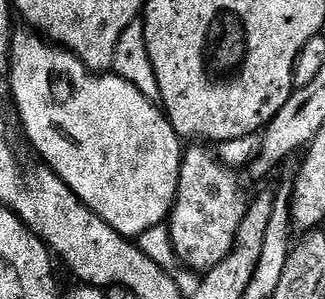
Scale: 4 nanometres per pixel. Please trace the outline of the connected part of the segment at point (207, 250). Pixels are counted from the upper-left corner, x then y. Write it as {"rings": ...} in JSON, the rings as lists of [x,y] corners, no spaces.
{"rings":[[[204,145],[189,147],[192,148],[183,152],[180,161],[176,204],[172,206],[172,214],[168,216],[166,226],[172,235],[172,244],[181,264],[197,273],[203,273],[218,265],[218,261],[225,259],[232,250],[238,225],[250,199],[244,196],[240,175],[221,163],[215,150]]]}

